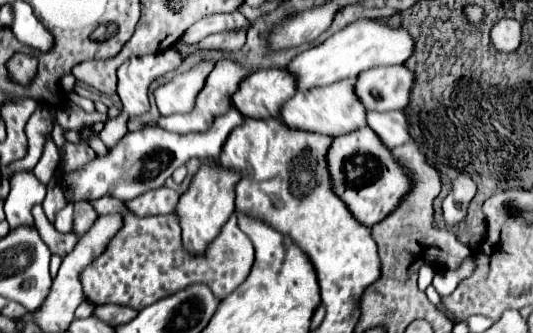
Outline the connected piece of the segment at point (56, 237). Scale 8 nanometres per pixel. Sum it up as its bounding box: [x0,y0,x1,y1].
[33,205,79,259]

